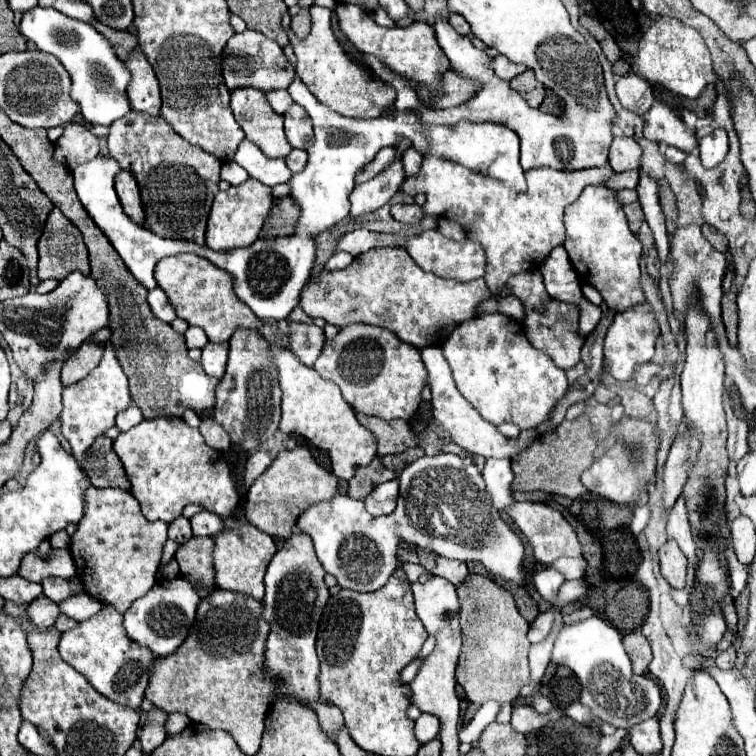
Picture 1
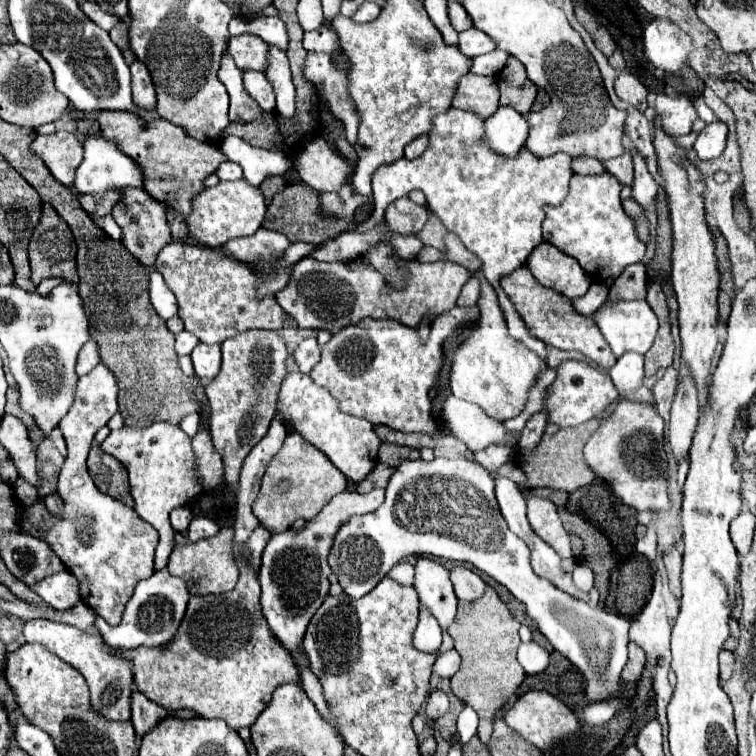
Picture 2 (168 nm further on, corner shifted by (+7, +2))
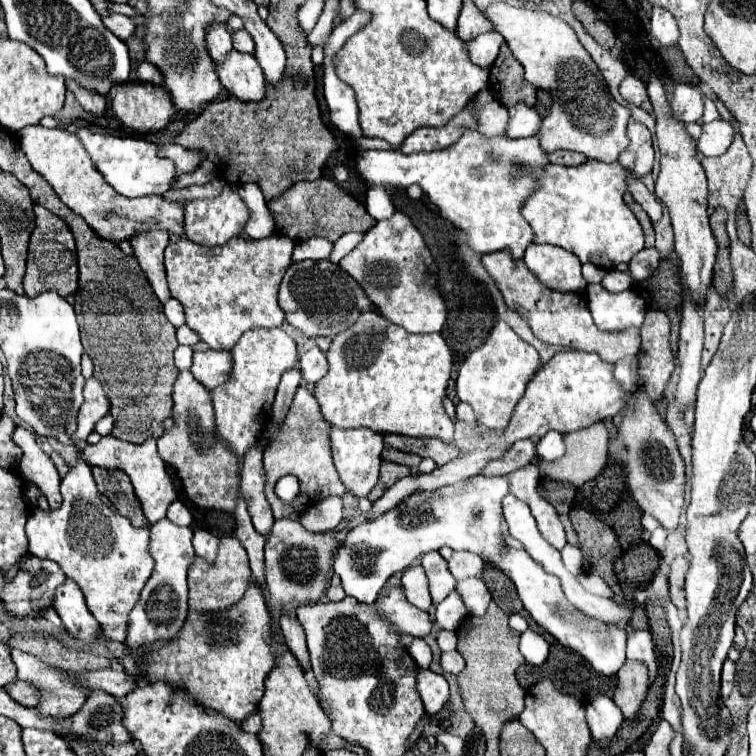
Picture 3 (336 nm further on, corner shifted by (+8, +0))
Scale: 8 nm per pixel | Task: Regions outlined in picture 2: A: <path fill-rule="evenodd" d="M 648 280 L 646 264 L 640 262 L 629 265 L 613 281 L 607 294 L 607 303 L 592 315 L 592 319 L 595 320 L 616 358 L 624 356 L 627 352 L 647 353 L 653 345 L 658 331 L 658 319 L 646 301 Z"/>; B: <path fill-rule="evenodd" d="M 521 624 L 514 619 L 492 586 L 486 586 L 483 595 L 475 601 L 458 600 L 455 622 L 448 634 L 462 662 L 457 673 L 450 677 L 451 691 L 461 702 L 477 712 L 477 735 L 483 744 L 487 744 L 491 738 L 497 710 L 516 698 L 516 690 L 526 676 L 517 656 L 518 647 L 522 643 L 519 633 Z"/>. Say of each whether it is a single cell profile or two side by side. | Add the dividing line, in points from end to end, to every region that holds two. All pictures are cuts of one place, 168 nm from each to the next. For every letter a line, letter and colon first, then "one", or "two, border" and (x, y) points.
A: two, border (645, 300), (629, 299), (609, 301), (607, 303)
B: one

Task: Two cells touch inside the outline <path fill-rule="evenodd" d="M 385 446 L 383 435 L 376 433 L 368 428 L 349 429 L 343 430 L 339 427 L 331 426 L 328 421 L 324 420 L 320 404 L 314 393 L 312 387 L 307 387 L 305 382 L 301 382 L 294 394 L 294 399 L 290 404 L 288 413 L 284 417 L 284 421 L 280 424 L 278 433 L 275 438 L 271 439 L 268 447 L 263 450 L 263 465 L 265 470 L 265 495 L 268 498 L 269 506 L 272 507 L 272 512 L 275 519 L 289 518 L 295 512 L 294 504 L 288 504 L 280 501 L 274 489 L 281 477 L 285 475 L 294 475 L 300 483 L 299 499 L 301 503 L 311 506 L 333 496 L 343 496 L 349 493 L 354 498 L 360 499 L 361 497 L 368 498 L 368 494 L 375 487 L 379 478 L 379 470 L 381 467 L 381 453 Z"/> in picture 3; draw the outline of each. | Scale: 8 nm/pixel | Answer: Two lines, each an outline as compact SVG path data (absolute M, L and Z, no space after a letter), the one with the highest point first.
M301 382L294 394L294 399L290 404L288 413L284 421L280 424L275 438L271 439L268 447L263 450L263 465L265 470L265 495L268 498L269 506L275 519L289 518L295 512L294 504L280 501L274 489L281 477L294 475L300 483L299 499L301 503L311 506L333 496L343 496L347 493L344 483L342 483L331 453L331 439L329 434L329 422L324 420L320 404L312 387L307 387L305 382Z
M331 425L329 434L333 462L347 493L357 499L368 498L368 494L378 481L381 462L383 462L381 458L385 446L383 435L368 428L343 430Z

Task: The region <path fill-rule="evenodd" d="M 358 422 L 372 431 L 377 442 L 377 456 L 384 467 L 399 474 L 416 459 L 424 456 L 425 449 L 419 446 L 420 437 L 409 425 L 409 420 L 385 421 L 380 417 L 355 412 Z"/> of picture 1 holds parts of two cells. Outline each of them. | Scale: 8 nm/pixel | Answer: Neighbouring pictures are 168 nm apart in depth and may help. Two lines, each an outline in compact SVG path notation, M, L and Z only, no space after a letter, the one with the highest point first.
M355 412L358 422L372 431L377 442L377 456L403 453L411 447L419 446L420 437L409 425L409 420L385 421L380 417Z
M422 446L411 447L404 450L403 453L384 455L381 458L381 462L384 464L384 467L397 471L399 474L407 465L423 457L424 453L425 449Z

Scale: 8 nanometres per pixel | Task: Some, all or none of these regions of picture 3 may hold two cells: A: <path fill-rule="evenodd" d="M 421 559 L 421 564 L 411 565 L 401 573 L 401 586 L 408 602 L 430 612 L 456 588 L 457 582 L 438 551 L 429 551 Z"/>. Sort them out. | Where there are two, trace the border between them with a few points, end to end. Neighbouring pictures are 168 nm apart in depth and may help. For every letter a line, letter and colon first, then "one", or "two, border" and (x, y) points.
A: two, border (421, 564), (427, 578), (429, 595), (434, 604)

